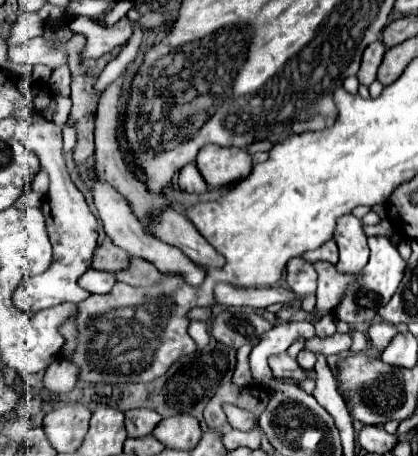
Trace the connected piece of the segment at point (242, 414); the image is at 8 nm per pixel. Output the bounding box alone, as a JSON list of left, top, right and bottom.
[223,404,256,431]

